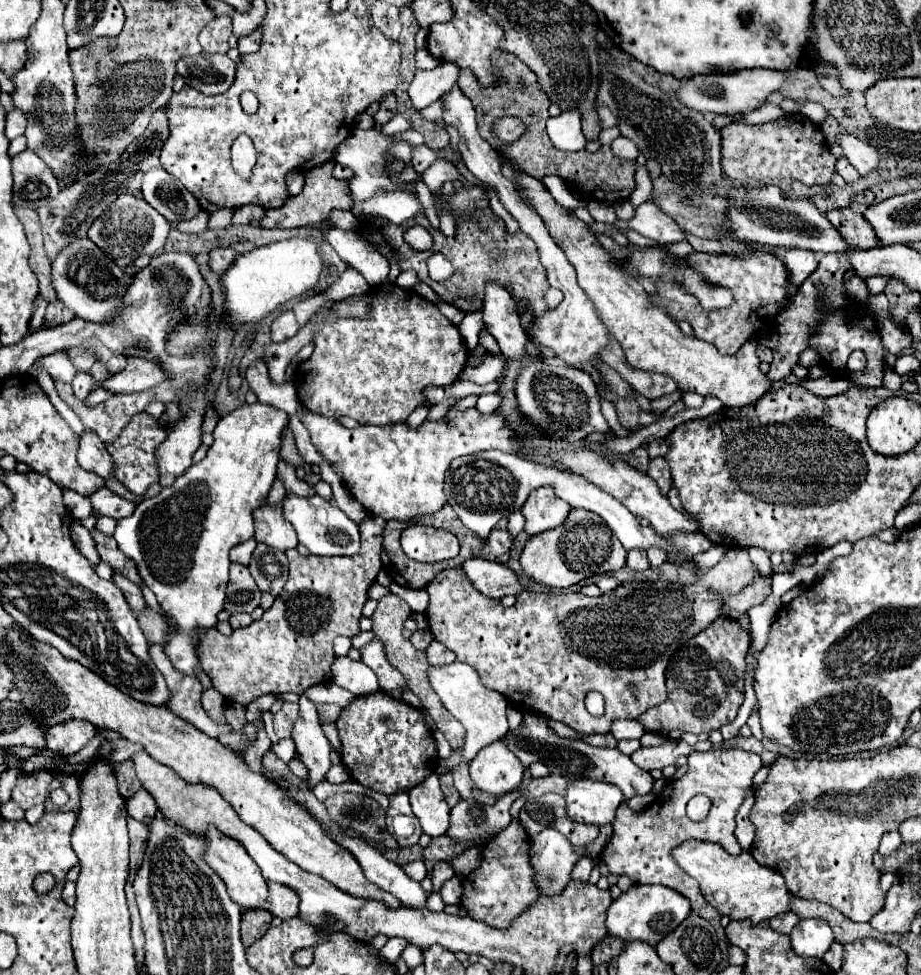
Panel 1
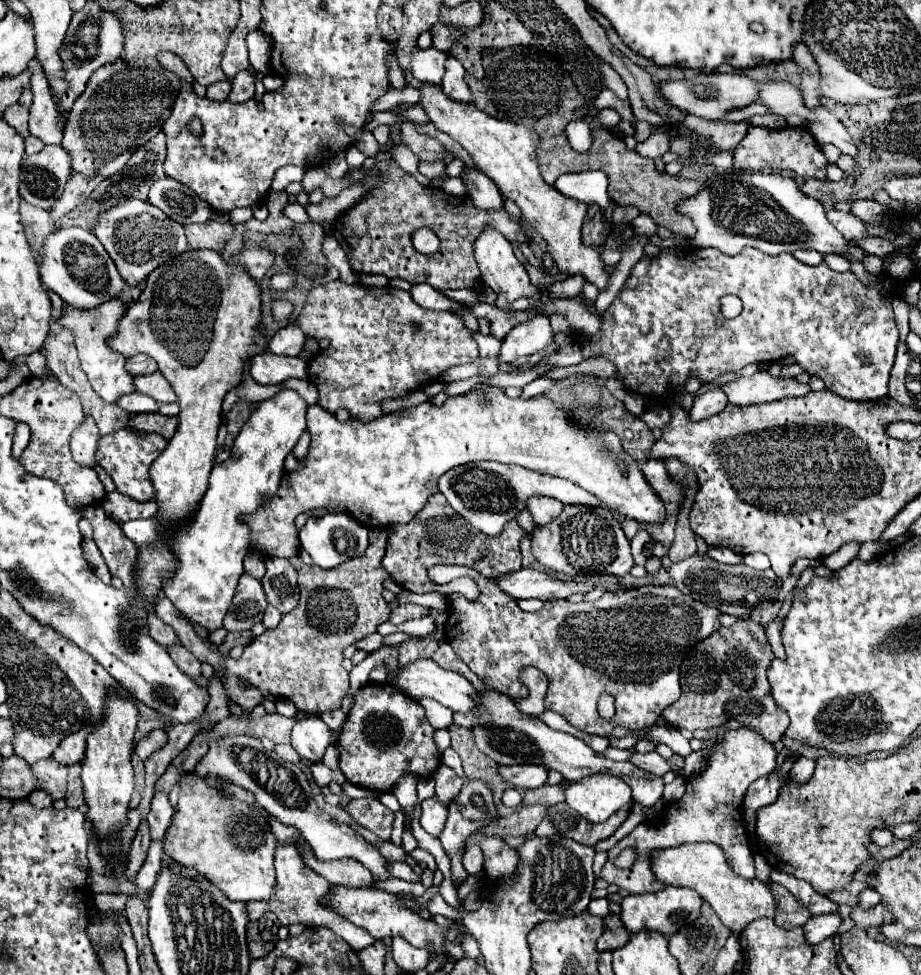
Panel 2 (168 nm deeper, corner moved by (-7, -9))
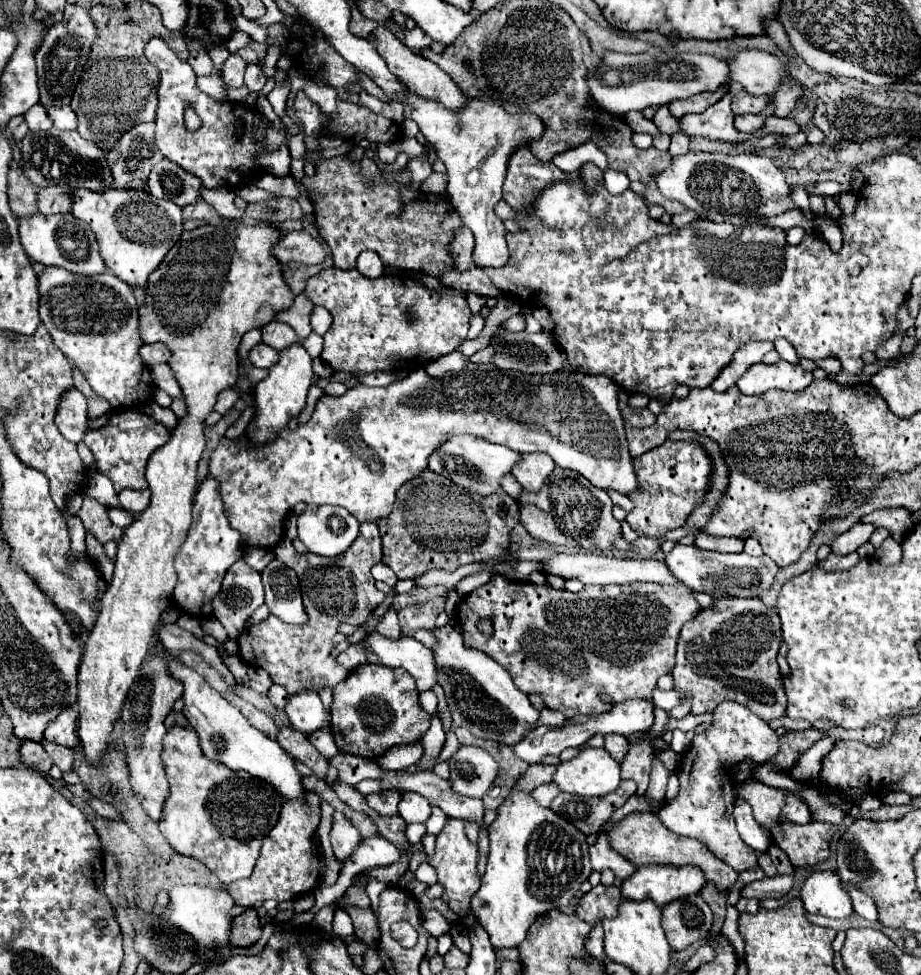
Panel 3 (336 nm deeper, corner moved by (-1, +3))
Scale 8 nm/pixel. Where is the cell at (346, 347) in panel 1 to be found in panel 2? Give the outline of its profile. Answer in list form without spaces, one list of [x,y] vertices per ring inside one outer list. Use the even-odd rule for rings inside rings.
[[[342,280],[314,286],[306,298],[302,314],[298,316],[298,326],[304,330],[304,334],[316,340],[330,340],[330,346],[314,354],[308,364],[308,380],[314,382],[320,392],[318,404],[328,412],[346,408],[358,420],[380,418],[384,414],[380,400],[406,396],[418,386],[426,386],[438,380],[438,376],[450,366],[468,364],[478,358],[478,344],[460,316],[452,312],[434,312],[420,308],[412,300],[410,292],[394,286],[372,288],[362,284],[346,284]],[[414,322],[418,324],[418,328],[412,326]]]

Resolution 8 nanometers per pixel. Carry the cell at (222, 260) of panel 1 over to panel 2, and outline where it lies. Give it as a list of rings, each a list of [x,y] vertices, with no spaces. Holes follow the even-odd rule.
[[[244,248],[240,254],[240,264],[246,266],[248,274],[256,282],[262,282],[264,274],[274,266],[274,252],[272,250],[260,250],[260,248],[250,248],[250,250]]]

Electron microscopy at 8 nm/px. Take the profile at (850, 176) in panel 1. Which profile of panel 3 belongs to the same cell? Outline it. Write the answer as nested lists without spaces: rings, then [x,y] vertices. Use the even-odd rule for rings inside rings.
[[[818,104],[814,110],[812,122],[818,127],[826,136],[831,132],[831,126],[827,118],[827,111],[824,104]]]

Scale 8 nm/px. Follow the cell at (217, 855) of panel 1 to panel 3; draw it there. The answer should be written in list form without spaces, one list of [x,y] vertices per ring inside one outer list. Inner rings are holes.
[[[178,728],[176,738],[178,740],[170,740],[170,744],[164,744],[162,752],[166,778],[170,784],[170,796],[164,802],[160,832],[176,852],[192,856],[206,864],[222,884],[232,884],[234,880],[248,878],[260,856],[264,836],[272,830],[272,826],[278,820],[282,808],[280,794],[276,794],[272,786],[264,786],[264,782],[256,782],[256,778],[250,778],[244,772],[232,772],[226,766],[220,766],[218,762],[204,758],[198,746],[198,734],[192,728]]]

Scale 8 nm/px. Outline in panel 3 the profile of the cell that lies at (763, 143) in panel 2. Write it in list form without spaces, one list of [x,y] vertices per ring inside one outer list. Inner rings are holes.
[[[744,114],[734,118],[734,128],[742,134],[756,134],[764,128],[764,122],[766,122],[766,116],[762,114]]]

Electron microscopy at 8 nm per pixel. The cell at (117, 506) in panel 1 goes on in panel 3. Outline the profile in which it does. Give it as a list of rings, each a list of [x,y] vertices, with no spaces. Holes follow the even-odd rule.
[[[122,490],[118,494],[118,502],[124,510],[130,510],[130,512],[142,512],[148,502],[150,502],[150,490]]]

